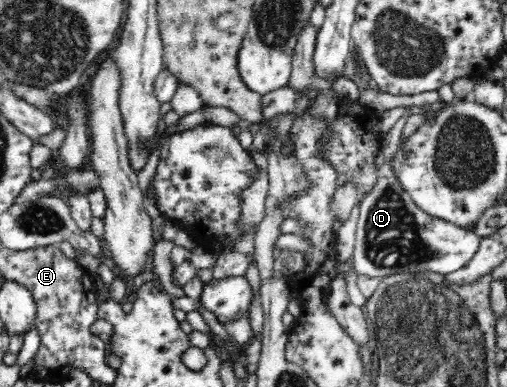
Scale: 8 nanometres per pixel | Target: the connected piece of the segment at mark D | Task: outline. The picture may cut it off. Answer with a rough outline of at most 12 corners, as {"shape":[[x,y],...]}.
{"shape":[[391,156],[360,206],[352,262],[359,275],[446,275],[482,237],[421,210]]}

